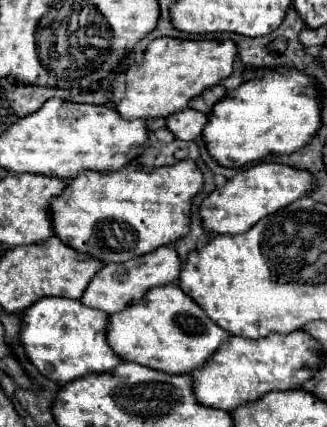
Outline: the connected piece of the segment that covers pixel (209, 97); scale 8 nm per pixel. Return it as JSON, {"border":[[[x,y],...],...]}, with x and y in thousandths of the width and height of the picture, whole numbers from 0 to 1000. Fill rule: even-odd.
{"border":[[[657,199],[651,208],[627,208],[627,218],[615,218],[615,227],[596,227],[590,237],[578,237],[578,246],[615,265],[645,265],[651,246],[688,222],[688,204],[676,199]]]}

